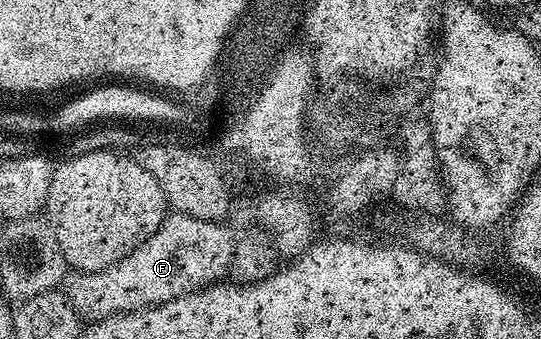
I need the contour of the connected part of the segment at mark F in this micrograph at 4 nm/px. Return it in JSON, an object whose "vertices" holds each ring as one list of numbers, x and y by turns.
{"vertices":[[171,211,156,234,152,234,148,242,136,246,132,254,120,258,120,262,95,272,67,271,61,291,86,322,172,302,172,298,206,288,229,273,236,236,226,226,216,220,192,218,183,212]]}

